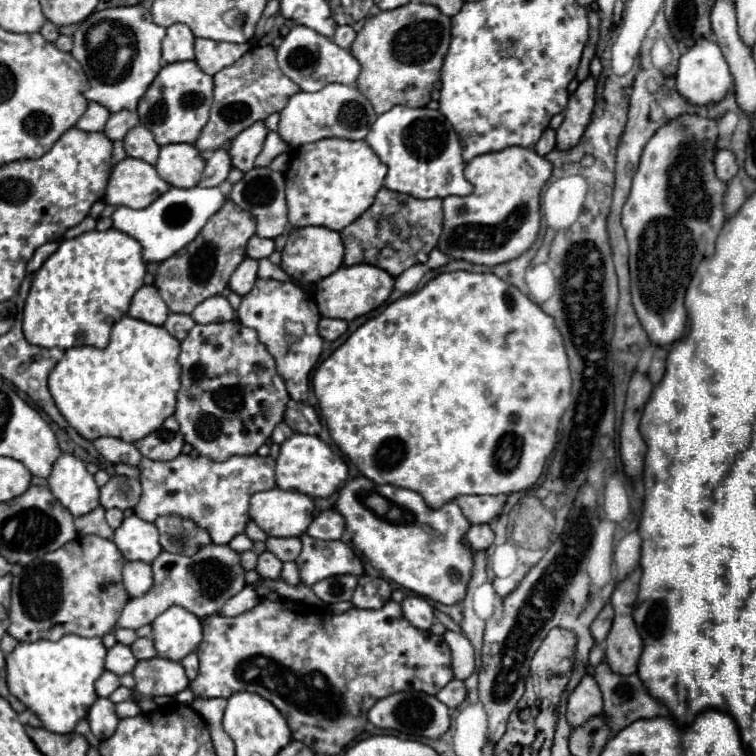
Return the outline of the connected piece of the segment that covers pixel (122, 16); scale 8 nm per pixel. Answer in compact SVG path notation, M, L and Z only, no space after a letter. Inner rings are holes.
M141 4L139 6L119 6L119 8L107 8L107 10L101 10L101 12L95 12L91 14L85 22L81 22L79 30L75 32L73 36L73 58L81 64L83 72L87 74L87 80L89 80L89 90L85 92L85 98L91 100L91 102L97 102L101 106L105 106L111 114L115 112L121 112L121 110L137 110L137 102L139 98L145 94L147 86L153 82L153 78L157 76L157 72L161 70L161 40L165 38L165 28L157 26L151 18L151 12L145 10ZM101 20L113 20L113 22L121 22L123 26L129 26L135 34L135 56L133 56L133 62L131 62L131 68L123 74L123 78L119 78L119 82L113 82L113 84L107 84L107 82L101 82L99 76L95 76L95 70L91 70L89 66L89 54L87 54L87 32L91 26L95 26L97 22Z

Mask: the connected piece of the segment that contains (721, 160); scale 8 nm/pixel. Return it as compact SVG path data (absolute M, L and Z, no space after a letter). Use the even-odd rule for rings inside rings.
M719 150L713 162L715 162L715 176L721 182L729 182L737 174L737 162L731 150Z

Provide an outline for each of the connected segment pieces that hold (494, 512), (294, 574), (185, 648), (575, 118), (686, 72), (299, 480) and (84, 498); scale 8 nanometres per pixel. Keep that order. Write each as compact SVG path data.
M497 494L497 496L457 496L455 502L461 506L463 514L471 524L485 524L491 518L499 516L503 510L507 496Z
M285 562L283 564L283 572L281 572L281 578L291 584L291 586L297 586L301 582L301 576L299 576L299 568L295 562Z
M171 606L161 616L155 618L153 626L153 642L157 648L157 656L169 660L183 660L187 654L195 652L201 642L201 622L195 614Z
M589 76L585 82L577 86L575 94L569 98L569 104L565 108L565 120L557 130L559 150L571 150L573 146L579 144L585 128L593 118L593 108L595 108L595 80Z
M701 38L691 50L687 50L679 60L679 70L675 78L675 90L695 106L711 106L721 102L731 90L729 66L713 38Z
M293 434L281 444L275 476L281 490L297 490L311 498L329 498L347 480L347 464L319 436Z
M61 454L47 478L53 496L79 518L99 506L99 486L85 470L85 464L73 454Z

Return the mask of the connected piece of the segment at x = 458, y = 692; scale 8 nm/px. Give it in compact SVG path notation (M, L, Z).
M451 680L445 688L441 688L439 690L439 694L437 694L437 698L445 704L445 706L449 706L449 708L457 708L463 700L465 700L465 696L467 696L467 690L465 690L465 684L461 682L461 680Z

